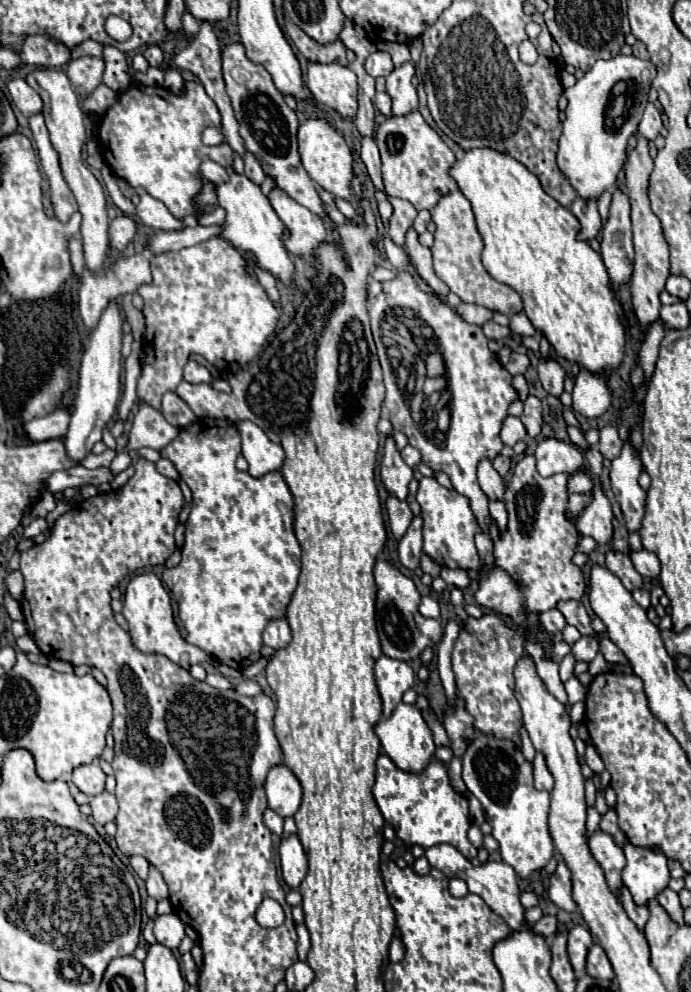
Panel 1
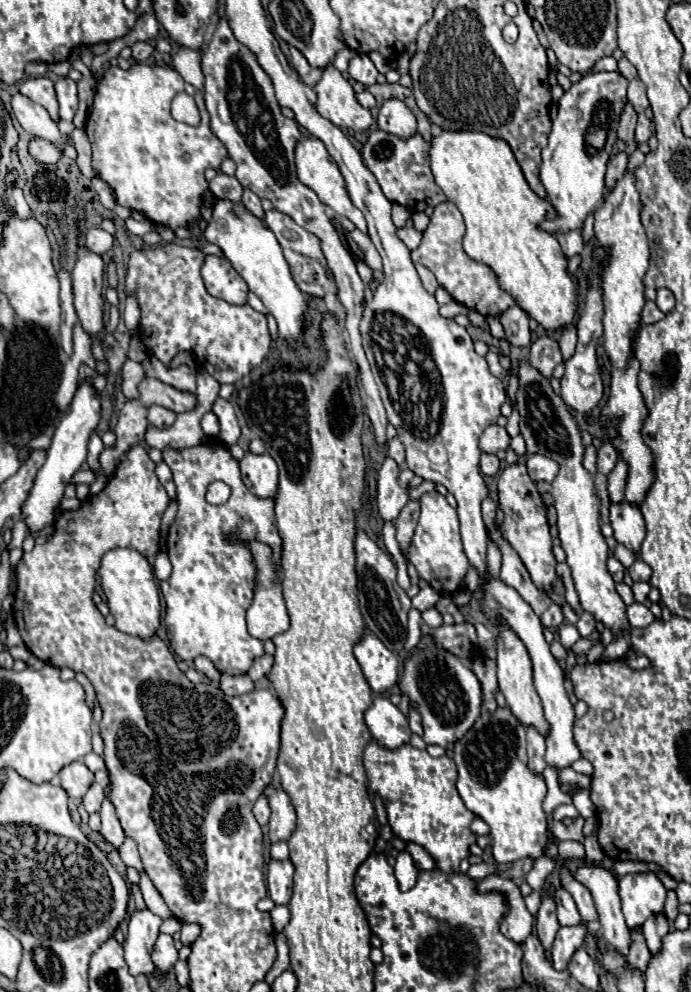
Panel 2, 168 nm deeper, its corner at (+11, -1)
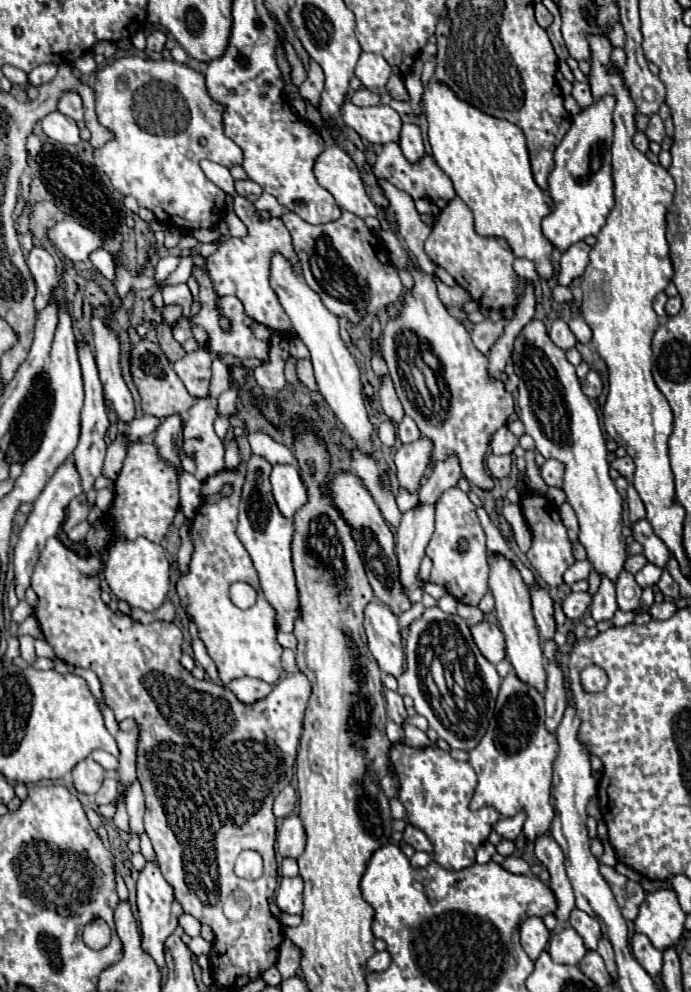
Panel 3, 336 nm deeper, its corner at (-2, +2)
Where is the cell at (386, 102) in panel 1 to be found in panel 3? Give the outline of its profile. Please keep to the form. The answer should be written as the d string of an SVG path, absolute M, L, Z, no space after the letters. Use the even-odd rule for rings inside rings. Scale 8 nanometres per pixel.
M361 86L357 92L353 92L351 100L357 104L357 106L377 106L381 102L381 96L377 92L371 92L367 90L365 86Z

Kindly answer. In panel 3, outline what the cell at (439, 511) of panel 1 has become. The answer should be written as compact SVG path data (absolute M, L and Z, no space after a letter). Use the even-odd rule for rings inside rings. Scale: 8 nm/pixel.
M449 488L441 494L441 498L435 504L435 532L431 536L431 542L427 544L425 554L433 560L431 568L431 582L441 584L447 588L447 592L463 604L477 606L479 600L487 592L487 578L489 578L489 562L487 562L487 550L485 550L485 532L477 520L475 506L467 498L467 494L459 488ZM467 540L467 550L459 550L459 542Z

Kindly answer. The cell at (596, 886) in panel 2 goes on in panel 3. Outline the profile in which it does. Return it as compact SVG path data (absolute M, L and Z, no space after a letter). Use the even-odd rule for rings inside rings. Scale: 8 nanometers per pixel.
M633 932L631 934L631 950L633 956L637 958L637 962L651 974L661 974L661 952L657 952L657 948L653 948L653 944L649 944L647 936L641 936L641 932Z

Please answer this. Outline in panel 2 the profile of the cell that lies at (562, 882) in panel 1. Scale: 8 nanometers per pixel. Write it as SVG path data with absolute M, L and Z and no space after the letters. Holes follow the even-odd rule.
M564 887L556 889L554 895L556 895L556 901L558 901L558 921L560 921L560 925L568 925L568 927L580 925L582 919L580 919L580 913L576 909L572 895Z

